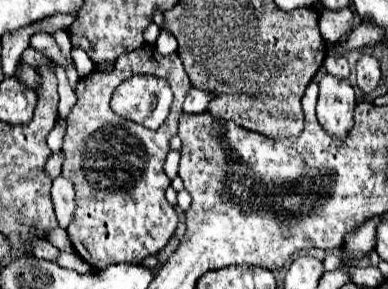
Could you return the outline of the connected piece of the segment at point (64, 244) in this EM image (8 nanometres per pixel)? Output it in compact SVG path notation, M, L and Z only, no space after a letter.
M55 227L55 231L51 229L49 235L47 235L47 239L49 239L51 245L55 245L55 247L61 249L61 251L67 251L67 253L73 251L73 245L71 245L71 241L69 241L69 237L67 237L67 231L61 229L61 227Z

